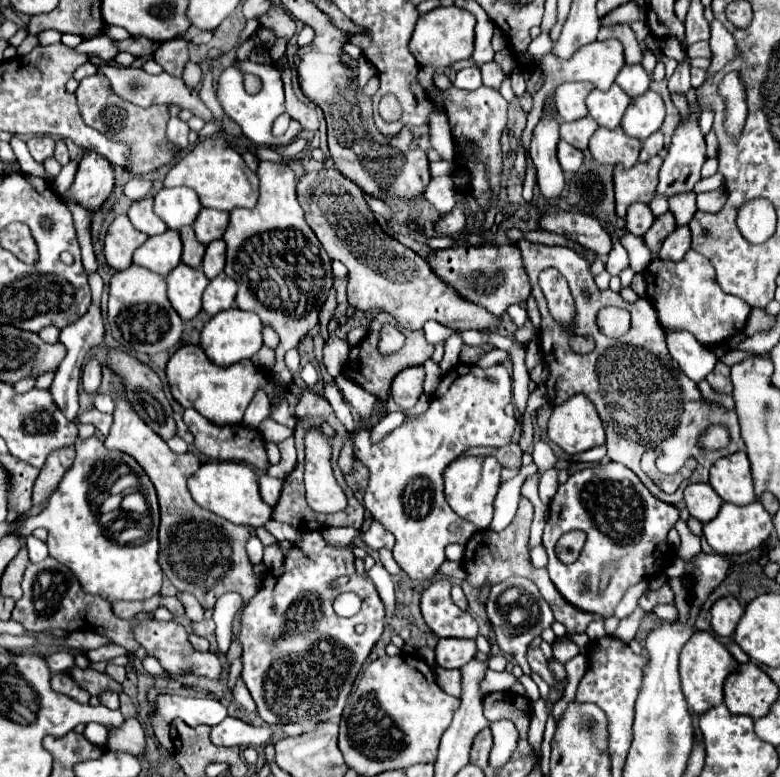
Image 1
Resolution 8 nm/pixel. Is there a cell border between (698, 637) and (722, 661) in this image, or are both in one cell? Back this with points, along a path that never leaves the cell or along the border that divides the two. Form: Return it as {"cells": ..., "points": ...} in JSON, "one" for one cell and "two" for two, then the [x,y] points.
{"cells":"one","points":[[703,656]]}

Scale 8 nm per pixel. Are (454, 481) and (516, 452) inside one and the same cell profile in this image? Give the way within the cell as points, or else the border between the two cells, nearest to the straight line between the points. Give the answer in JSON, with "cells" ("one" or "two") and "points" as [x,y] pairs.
{"cells":"two","points":[[462,457],[470,455],[491,455],[498,458],[498,461],[502,464],[502,467]]}

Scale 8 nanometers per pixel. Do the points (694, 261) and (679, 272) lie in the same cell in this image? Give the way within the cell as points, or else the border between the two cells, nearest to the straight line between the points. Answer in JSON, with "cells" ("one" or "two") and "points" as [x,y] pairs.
{"cells":"one","points":[[692,276]]}

